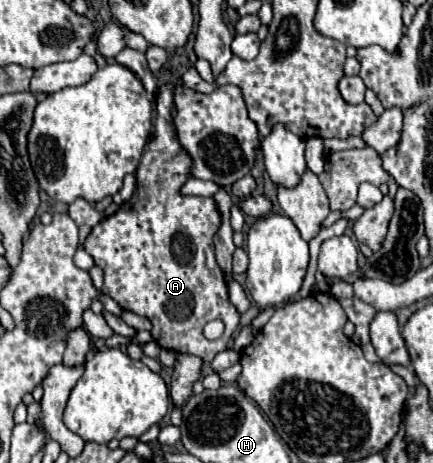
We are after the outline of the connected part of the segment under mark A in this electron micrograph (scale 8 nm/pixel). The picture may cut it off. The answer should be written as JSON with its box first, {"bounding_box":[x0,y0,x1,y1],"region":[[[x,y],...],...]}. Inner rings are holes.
{"bounding_box":[84,69,240,361],"region":[[[164,69],[164,71],[160,73],[160,77],[158,77],[158,91],[156,91],[156,117],[154,117],[152,139],[148,141],[148,145],[146,145],[146,149],[144,149],[144,157],[142,157],[142,161],[140,161],[140,165],[138,165],[138,169],[136,169],[136,191],[134,191],[134,195],[130,197],[130,201],[126,201],[124,205],[120,205],[120,209],[118,209],[114,215],[102,219],[102,221],[90,231],[88,239],[84,241],[84,249],[94,257],[94,263],[104,269],[104,287],[102,287],[102,293],[108,295],[108,297],[112,297],[122,309],[132,311],[132,313],[136,313],[136,315],[142,315],[142,317],[150,319],[152,325],[154,325],[154,341],[156,341],[160,347],[164,347],[164,349],[176,349],[176,351],[184,351],[184,353],[192,353],[192,355],[202,357],[204,361],[212,361],[214,355],[218,355],[220,351],[224,351],[224,349],[228,347],[228,343],[230,343],[234,331],[238,329],[240,315],[238,315],[236,307],[228,301],[228,287],[226,287],[226,281],[224,281],[224,273],[222,273],[222,269],[218,267],[218,263],[216,263],[216,259],[214,259],[214,241],[212,241],[212,239],[214,239],[216,231],[220,229],[220,211],[216,211],[216,201],[214,201],[212,197],[190,197],[190,195],[182,195],[182,193],[180,193],[182,185],[192,177],[192,175],[190,175],[190,171],[192,171],[192,157],[188,155],[188,151],[184,151],[184,147],[180,147],[180,141],[176,139],[176,127],[174,127],[174,123],[172,123],[172,119],[174,119],[174,115],[176,115],[176,105],[174,105],[174,99],[172,99],[172,91],[174,91],[178,79],[180,79],[180,77],[178,77],[172,69]],[[212,319],[222,319],[224,325],[226,325],[226,331],[224,331],[224,335],[222,335],[222,341],[206,341],[206,337],[202,335],[204,325],[206,325],[208,321],[212,321]]]}

